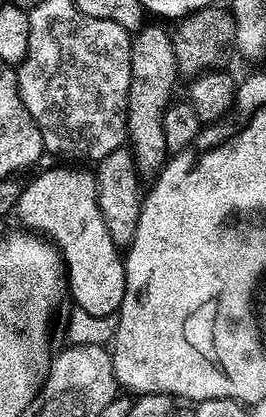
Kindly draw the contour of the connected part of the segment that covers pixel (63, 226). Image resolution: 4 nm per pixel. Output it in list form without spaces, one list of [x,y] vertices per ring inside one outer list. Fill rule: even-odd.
[[[66,166],[70,168],[50,168],[42,172],[29,185],[23,187],[18,195],[16,216],[23,220],[27,229],[49,238],[54,247],[62,253],[62,263],[68,281],[68,296],[77,308],[88,314],[112,316],[124,302],[126,289],[126,262],[123,253],[112,242],[108,234],[108,226],[104,226],[104,214],[100,214],[98,205],[98,177],[93,171],[85,172],[82,166]]]

